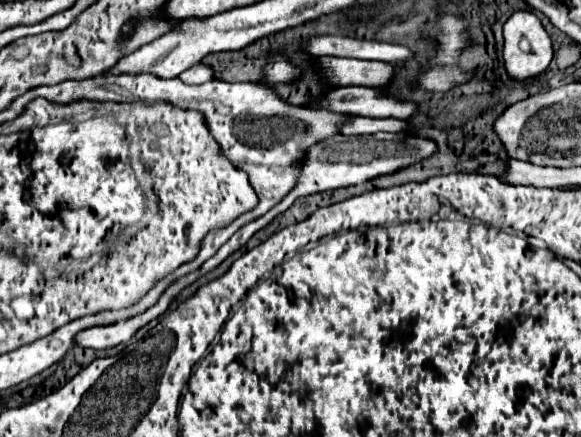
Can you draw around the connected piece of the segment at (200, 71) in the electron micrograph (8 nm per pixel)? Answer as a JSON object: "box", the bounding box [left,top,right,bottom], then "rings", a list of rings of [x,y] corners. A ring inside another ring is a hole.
{"box":[180,62,214,84],"rings":[[[202,62],[180,74],[180,80],[184,84],[204,84],[212,78],[214,78],[214,68],[208,66],[208,64],[202,64]]]}

